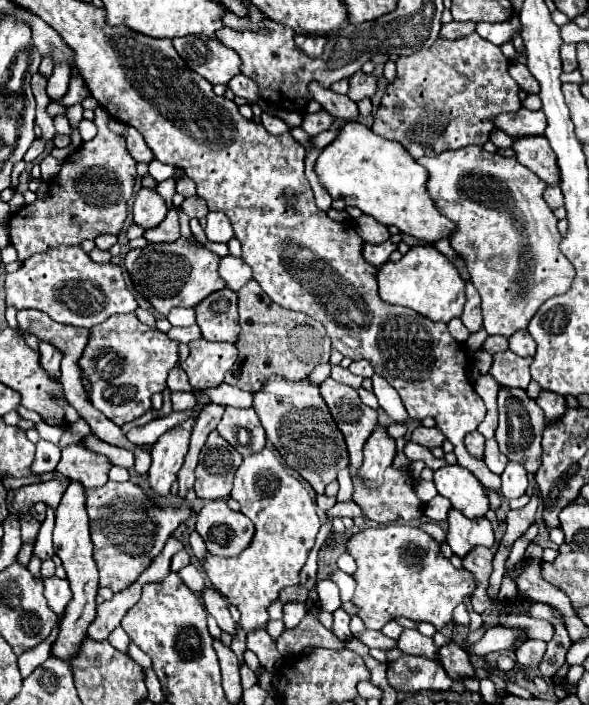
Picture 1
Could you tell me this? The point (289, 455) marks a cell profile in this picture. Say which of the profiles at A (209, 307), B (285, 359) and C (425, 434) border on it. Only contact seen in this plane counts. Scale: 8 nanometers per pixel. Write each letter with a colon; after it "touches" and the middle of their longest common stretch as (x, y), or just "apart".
A: apart
B: touches (279, 376)
C: apart

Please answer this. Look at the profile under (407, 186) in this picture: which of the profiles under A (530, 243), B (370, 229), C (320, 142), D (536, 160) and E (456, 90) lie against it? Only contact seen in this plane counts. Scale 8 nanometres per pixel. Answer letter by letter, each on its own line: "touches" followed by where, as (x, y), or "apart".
A: touches (433, 199)
B: touches (375, 219)
C: touches (330, 142)
D: apart
E: touches (394, 140)

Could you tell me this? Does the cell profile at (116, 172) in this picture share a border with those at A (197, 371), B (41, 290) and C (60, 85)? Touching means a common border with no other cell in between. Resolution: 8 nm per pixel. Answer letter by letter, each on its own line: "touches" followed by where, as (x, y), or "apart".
A: apart
B: touches (49, 249)
C: apart

